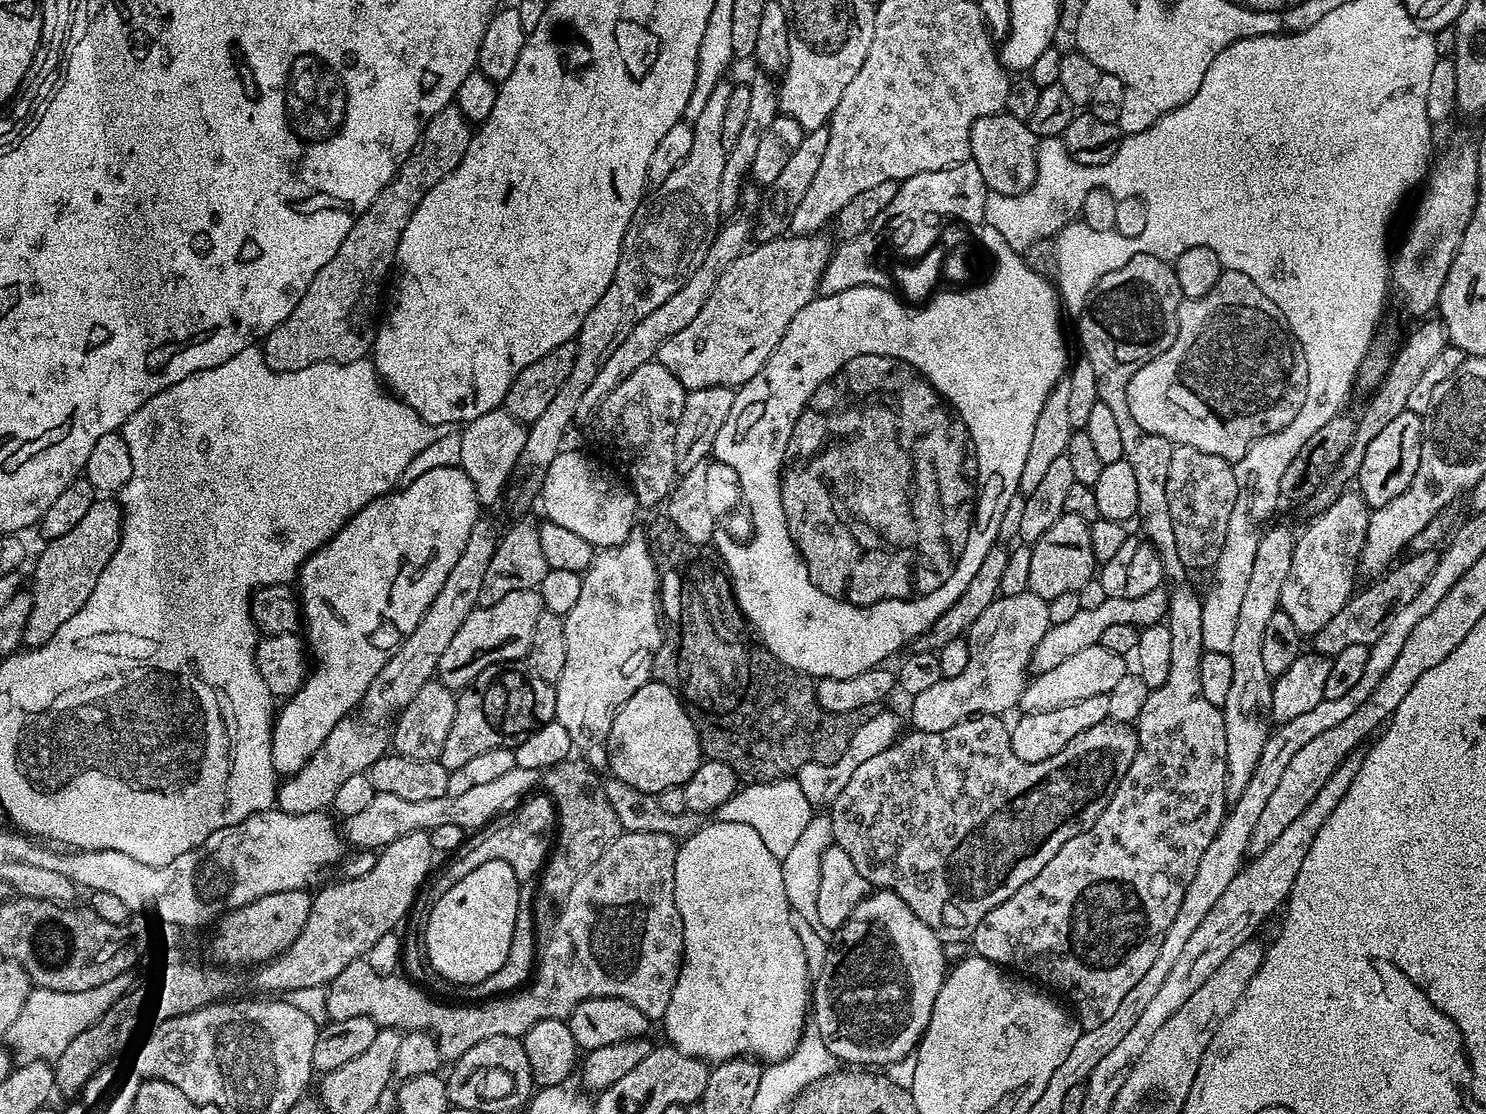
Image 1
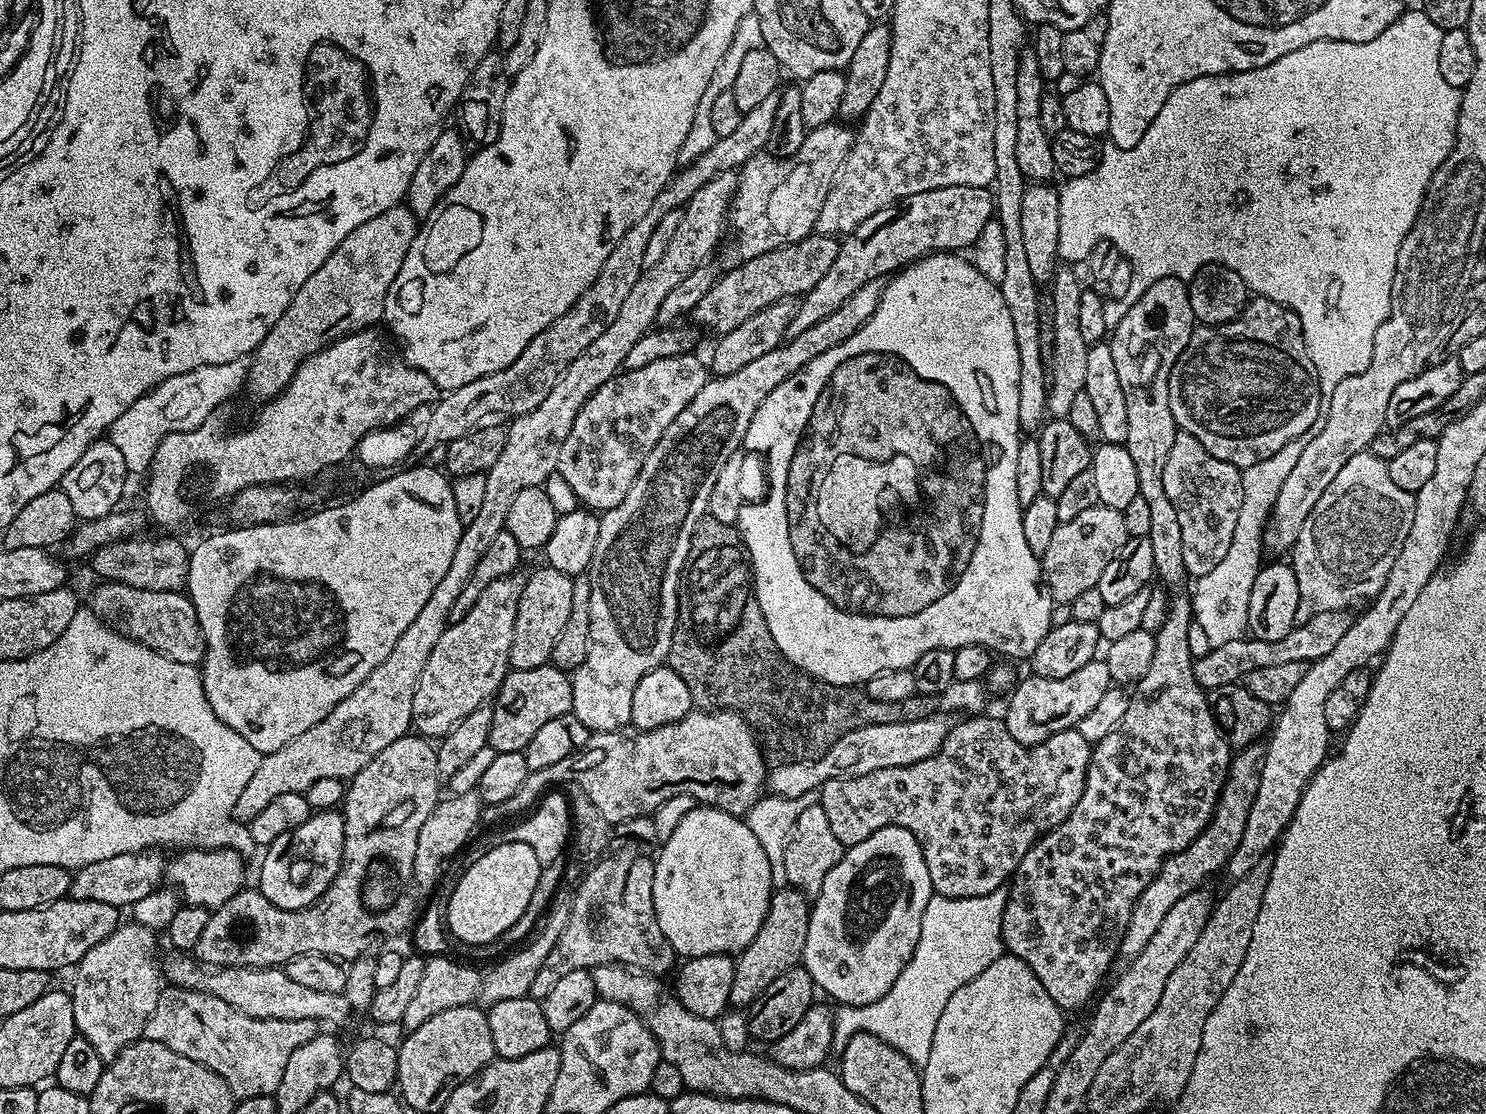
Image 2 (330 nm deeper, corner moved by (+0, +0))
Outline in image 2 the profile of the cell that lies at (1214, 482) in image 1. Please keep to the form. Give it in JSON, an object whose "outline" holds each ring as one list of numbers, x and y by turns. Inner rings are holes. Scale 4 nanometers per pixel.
{"outline":[[1177,431,1166,458,1166,470,1162,470,1162,486,1166,486,1166,498,1174,502,1178,523,1182,526,1182,562,1189,577,1210,574,1230,551,1238,510,1242,510,1243,477,1241,469,1224,459,1214,458,1189,432]]}

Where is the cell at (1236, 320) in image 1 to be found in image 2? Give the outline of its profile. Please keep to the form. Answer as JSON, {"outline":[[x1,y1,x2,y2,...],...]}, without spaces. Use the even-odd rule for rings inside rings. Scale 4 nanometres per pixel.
{"outline":[[1265,296,1249,299,1247,306,1240,311,1239,318,1231,320,1229,324,1209,324,1197,327,1193,331,1186,350,1182,350,1182,354,1176,360,1176,365,1172,368,1168,385,1170,386,1170,410,1176,419,1177,429,1193,435,1214,458,1224,459,1241,470,1254,466,1262,458,1270,458,1270,454,1282,450,1282,446,1286,446,1286,442,1297,440,1298,437,1311,433,1314,418,1322,415,1322,397,1318,386,1316,364,1310,358,1304,345,1304,335,1298,318,1289,308,1285,308,1283,304,1273,300,1267,300]]}

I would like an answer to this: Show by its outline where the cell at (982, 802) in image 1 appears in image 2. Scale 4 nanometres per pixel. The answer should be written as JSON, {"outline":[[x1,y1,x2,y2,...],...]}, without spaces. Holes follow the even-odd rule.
{"outline":[[972,714,969,720,961,724,953,723,948,729,948,736,945,737,941,746,932,756,922,758,912,765,894,766,893,768,874,770,873,773,864,774,861,777,854,777,850,780,832,780,824,783,820,791,820,802,822,810,826,810,826,819,830,822,830,830,834,830,834,838,846,846,866,842,870,834,874,834,883,828,905,828,914,834,918,846,922,850,922,858,926,858,926,870,930,870,930,882,932,891,937,896,946,898,978,898,982,894,990,894,994,890,1004,888,1009,883,1010,877,1016,867,1022,862,1022,858,1035,846,1037,840,1052,828,1063,822,1068,817,1070,810,1082,798,1084,783,1088,777,1088,769,1092,763,1093,745,1089,744,1086,738,1076,728,1067,728,1050,738,1043,740,1041,744,1025,746,1017,742,1010,730,1004,725,1003,719,983,714]]}

